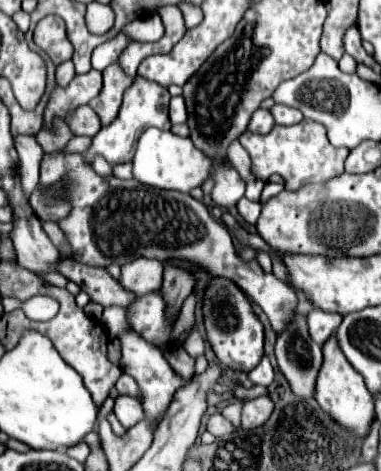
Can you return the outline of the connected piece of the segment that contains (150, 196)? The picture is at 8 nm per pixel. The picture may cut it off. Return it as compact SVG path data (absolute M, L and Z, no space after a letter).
M46 153L40 167L40 183L50 185L60 179L68 181L68 201L72 203L72 213L60 227L80 263L108 267L110 263L124 265L136 257L160 261L186 259L202 265L214 275L232 279L262 307L276 333L292 319L290 315L294 315L298 305L294 291L272 273L264 273L256 261L242 261L236 253L232 233L208 213L202 201L196 201L188 193L160 191L136 179L104 179L84 163L80 153Z

